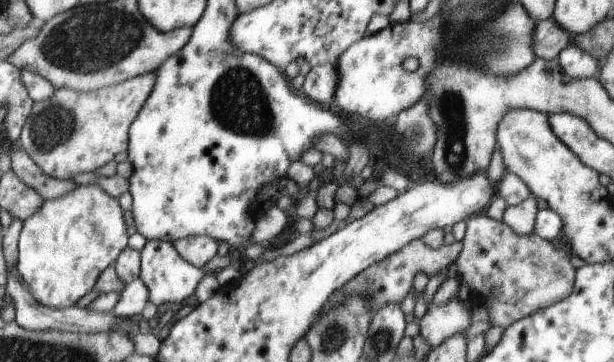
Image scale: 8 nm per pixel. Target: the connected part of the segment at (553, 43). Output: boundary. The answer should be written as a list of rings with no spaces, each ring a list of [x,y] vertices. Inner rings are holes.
[[[553,18],[538,20],[533,34],[533,52],[537,59],[552,61],[571,44],[573,36],[563,29]]]

